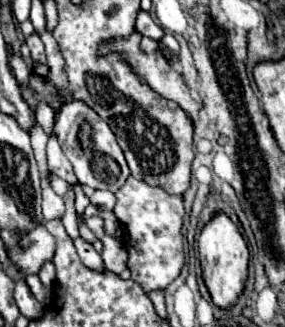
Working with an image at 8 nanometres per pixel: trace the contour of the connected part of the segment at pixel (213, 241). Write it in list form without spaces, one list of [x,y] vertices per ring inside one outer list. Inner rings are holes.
[[[218,213],[218,217],[214,217],[200,233],[198,239],[198,251],[200,251],[200,267],[202,267],[202,277],[204,283],[210,291],[210,297],[214,301],[216,307],[220,309],[232,309],[240,297],[240,293],[246,287],[246,279],[248,279],[248,247],[246,241],[242,239],[238,227],[224,215]]]

